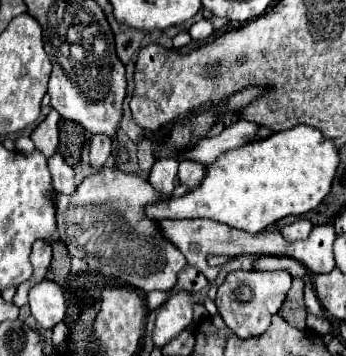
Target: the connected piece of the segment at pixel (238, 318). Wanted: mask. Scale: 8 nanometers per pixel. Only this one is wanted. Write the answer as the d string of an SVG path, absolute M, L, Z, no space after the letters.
M233 271L219 287L215 305L227 327L241 339L261 335L269 329L271 317L279 311L285 295L291 287L291 275L287 271Z

